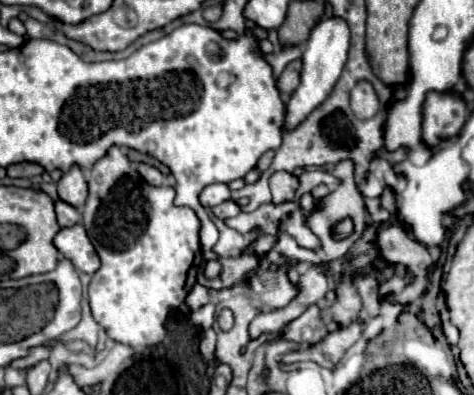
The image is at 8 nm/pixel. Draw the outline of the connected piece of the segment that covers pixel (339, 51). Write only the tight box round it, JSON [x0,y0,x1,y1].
[283,18,349,130]

